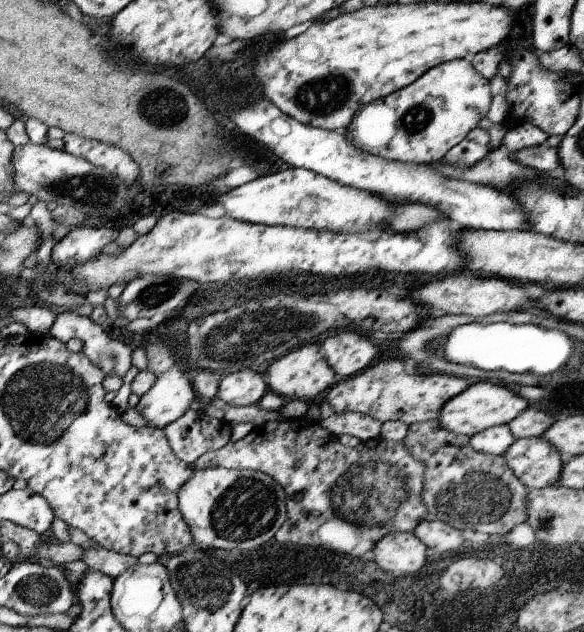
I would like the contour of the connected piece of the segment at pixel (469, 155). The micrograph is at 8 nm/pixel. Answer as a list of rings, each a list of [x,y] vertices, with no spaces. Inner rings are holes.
[[[473,128],[459,144],[449,148],[449,152],[445,152],[445,156],[439,162],[449,164],[449,166],[467,166],[469,168],[475,162],[479,162],[481,158],[489,156],[489,152],[493,152],[493,148],[489,146],[487,130]]]

